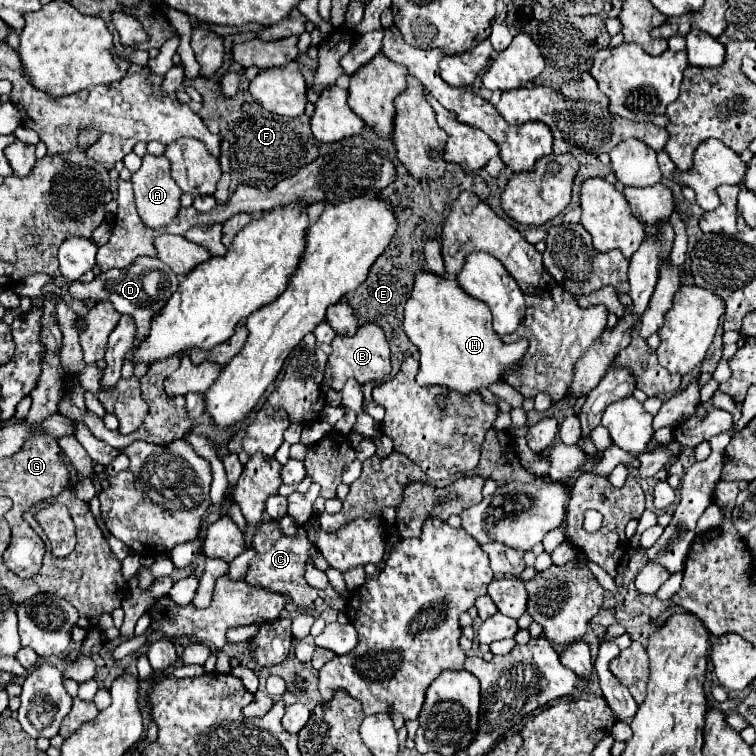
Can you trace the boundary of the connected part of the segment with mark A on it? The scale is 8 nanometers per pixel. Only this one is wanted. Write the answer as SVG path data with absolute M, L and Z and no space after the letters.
M146 154L142 158L142 168L136 174L132 174L132 186L138 214L144 220L144 224L148 224L148 228L162 228L164 224L170 224L176 218L176 212L180 210L182 190L170 176L170 162L166 156Z

